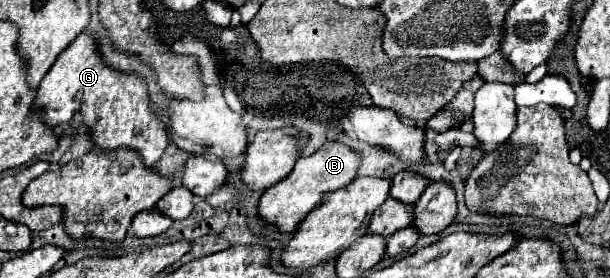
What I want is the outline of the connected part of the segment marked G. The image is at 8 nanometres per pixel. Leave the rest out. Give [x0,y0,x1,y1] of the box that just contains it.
[34,30,168,166]

